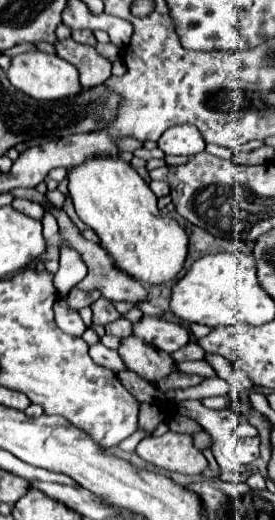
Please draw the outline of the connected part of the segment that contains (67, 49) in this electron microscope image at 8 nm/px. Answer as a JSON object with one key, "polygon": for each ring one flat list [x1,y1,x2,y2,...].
{"polygon":[[73,38,55,42,57,54,71,62,79,70,79,82,83,88,93,88,103,84,111,76,111,62,97,54,93,46,79,44]]}

